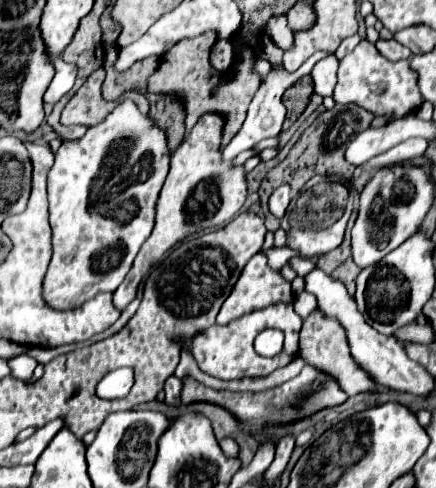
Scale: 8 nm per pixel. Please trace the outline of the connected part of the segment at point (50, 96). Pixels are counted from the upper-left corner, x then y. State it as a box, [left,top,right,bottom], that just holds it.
[43,58,77,104]

